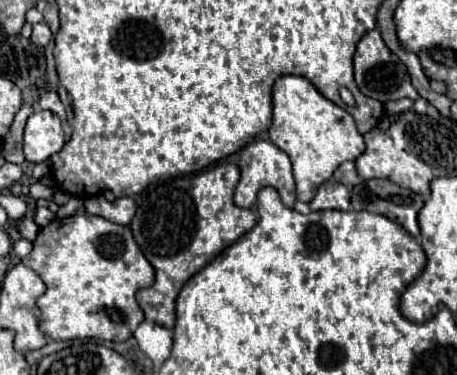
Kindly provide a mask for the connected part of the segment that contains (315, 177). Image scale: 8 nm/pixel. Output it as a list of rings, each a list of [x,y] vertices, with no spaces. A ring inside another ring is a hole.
[[[281,76],[275,80],[269,140],[291,158],[297,182],[297,200],[301,202],[309,202],[315,196],[315,190],[333,176],[337,166],[347,160],[357,160],[365,150],[363,136],[357,132],[351,114],[327,100],[303,76]]]

